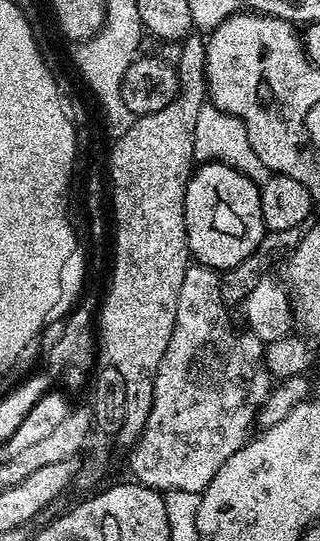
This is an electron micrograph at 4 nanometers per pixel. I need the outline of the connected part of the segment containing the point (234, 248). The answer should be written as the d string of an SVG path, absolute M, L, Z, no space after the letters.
M220 161L201 164L193 172L184 200L188 252L209 269L227 271L238 267L266 236L262 219L260 186L246 175Z

